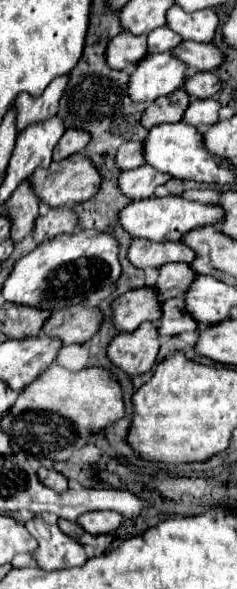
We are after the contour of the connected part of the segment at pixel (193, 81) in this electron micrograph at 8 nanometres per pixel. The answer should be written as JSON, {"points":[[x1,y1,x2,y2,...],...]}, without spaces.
{"points":[[199,72,189,76,183,88,191,98,213,98,221,90,221,80,215,72]]}

